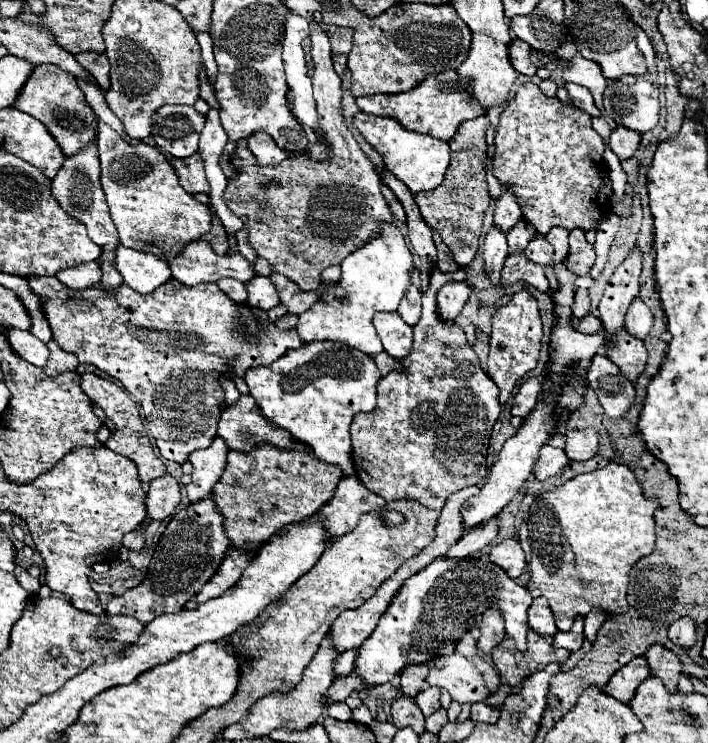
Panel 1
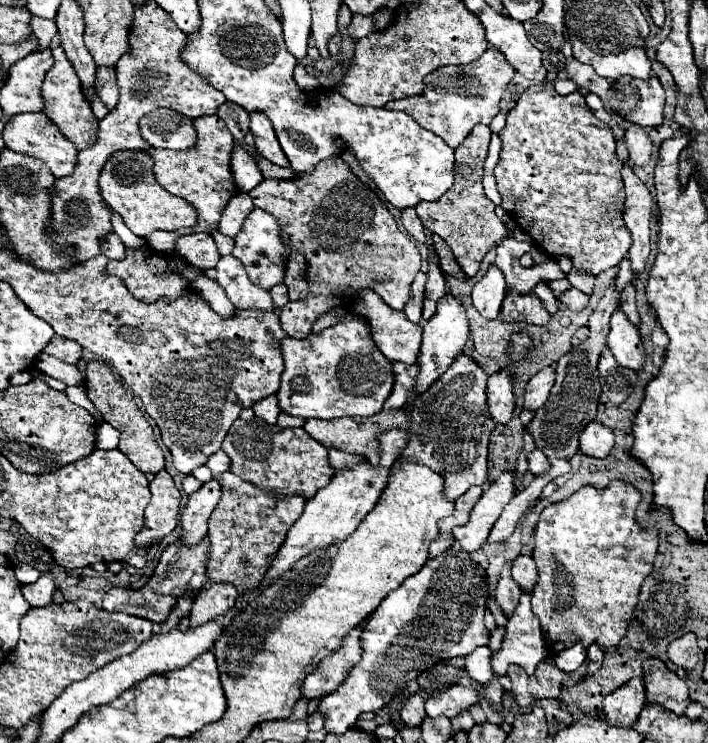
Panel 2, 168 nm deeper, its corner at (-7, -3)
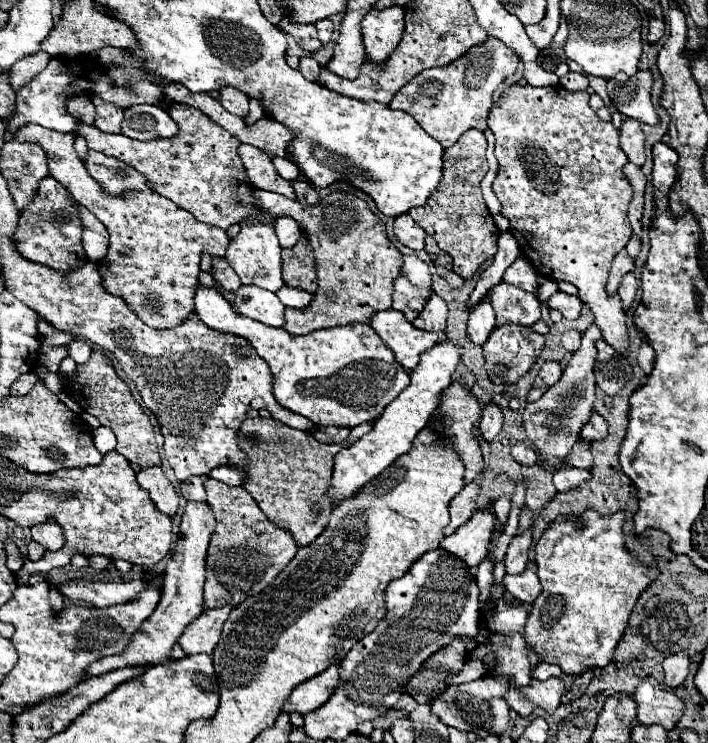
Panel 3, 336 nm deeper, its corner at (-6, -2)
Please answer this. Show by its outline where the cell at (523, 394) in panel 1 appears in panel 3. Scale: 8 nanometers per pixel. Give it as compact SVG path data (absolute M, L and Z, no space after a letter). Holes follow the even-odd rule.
M547 361L537 373L535 387L539 387L539 385L555 385L559 379L561 379L561 365L555 363L555 361Z

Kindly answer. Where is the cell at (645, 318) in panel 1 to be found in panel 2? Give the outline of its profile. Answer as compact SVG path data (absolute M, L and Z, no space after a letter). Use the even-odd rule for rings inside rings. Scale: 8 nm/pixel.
M632 284L626 286L626 290L622 292L622 312L634 326L640 324L640 314L636 308L636 288Z

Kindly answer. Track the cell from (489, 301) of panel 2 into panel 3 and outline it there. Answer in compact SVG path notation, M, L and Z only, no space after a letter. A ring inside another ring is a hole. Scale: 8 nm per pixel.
M483 299L479 305L471 309L469 321L467 321L467 335L475 345L483 345L489 337L489 333L495 327L495 313L489 305L489 299Z

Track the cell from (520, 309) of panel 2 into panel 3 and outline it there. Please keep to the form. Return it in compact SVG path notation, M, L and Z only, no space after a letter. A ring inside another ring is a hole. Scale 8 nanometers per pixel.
M503 325L493 329L487 343L483 345L483 357L485 357L485 371L493 385L515 385L537 361L541 355L545 337L533 333L529 327L519 325Z

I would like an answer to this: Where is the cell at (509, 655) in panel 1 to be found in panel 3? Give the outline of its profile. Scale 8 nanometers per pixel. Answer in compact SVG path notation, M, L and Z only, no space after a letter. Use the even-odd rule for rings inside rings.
M533 679L529 687L521 687L521 689L511 687L505 693L505 701L521 717L529 717L539 707L553 715L561 703L563 693L565 687L561 679L545 679L545 681Z

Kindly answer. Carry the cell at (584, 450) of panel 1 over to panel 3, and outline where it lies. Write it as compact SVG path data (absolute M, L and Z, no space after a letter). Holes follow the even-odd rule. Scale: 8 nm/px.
M593 411L589 421L581 429L581 437L587 441L599 441L605 439L605 435L607 435L607 421L597 411Z

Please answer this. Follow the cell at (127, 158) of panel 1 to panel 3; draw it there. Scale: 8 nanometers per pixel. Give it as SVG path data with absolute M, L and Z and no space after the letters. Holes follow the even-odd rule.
M89 149L83 163L85 163L87 171L111 195L123 195L133 189L151 189L139 171L131 169L123 161L117 161L115 157L105 157L103 153Z

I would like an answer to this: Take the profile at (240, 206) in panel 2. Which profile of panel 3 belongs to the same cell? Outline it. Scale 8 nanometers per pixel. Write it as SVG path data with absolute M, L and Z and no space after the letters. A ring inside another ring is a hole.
M27 125L17 135L17 141L35 141L47 155L49 175L53 175L77 203L87 207L107 227L111 235L105 259L97 263L101 287L127 301L133 313L153 329L175 329L193 313L193 293L197 291L199 261L203 253L225 257L227 233L213 225L205 225L179 209L173 201L153 191L129 191L113 197L87 173L81 157L73 149L75 133L59 133L41 125Z

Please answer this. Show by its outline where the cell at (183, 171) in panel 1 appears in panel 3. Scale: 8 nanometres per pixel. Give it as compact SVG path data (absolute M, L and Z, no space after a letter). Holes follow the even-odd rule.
M169 103L169 115L177 123L179 131L169 139L155 141L131 141L125 135L109 135L99 131L95 125L77 125L77 135L85 137L89 149L101 151L135 167L151 185L151 189L171 199L181 209L189 211L197 221L227 229L235 223L245 221L249 215L261 223L275 221L273 215L265 213L257 205L255 187L251 185L243 161L237 153L241 141L231 133L225 133L221 125L205 117L199 109L185 103Z

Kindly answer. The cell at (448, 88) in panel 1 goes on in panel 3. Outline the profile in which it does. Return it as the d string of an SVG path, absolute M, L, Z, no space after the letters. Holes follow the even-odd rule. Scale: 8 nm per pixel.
M487 37L481 45L473 45L469 53L445 67L433 67L413 77L401 91L395 93L389 107L409 113L433 139L445 149L451 147L467 129L487 129L489 109L493 105L493 91L499 83L517 71L519 59L505 43Z

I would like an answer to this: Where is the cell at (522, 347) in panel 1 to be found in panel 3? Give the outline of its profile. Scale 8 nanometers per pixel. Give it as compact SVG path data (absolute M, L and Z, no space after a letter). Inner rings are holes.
M489 403L481 415L481 421L479 421L481 439L485 439L487 443L493 441L493 437L501 431L501 427L503 427L503 411L497 405Z

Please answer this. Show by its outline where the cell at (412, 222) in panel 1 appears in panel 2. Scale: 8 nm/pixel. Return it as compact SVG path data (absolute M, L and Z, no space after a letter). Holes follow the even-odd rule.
M434 244L428 250L428 282L426 282L426 298L422 318L428 320L436 312L436 302L446 294L446 280L438 266L438 256L434 254Z

